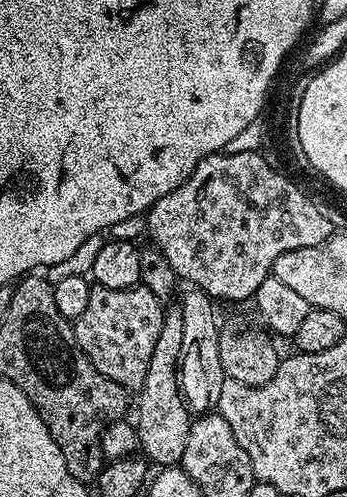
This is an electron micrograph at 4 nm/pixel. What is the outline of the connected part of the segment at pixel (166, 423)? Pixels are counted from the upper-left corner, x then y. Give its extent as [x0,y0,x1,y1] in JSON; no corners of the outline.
[134,307,193,467]

